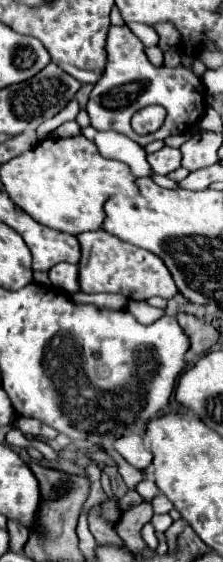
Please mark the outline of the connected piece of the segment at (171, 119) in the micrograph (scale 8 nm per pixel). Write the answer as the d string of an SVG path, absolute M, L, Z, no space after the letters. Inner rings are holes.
M127 25L123 27L111 27L107 37L107 67L103 77L97 81L89 95L87 113L91 119L91 125L99 131L117 131L127 137L131 137L135 143L145 147L151 141L165 139L169 135L185 133L189 131L205 113L205 87L201 79L189 69L193 63L193 55L183 53L183 61L179 67L155 67L149 63L145 55L145 47L141 41L129 31ZM147 105L163 105L167 109L167 117L163 127L157 133L151 135L137 135L131 129L131 117L141 107Z

